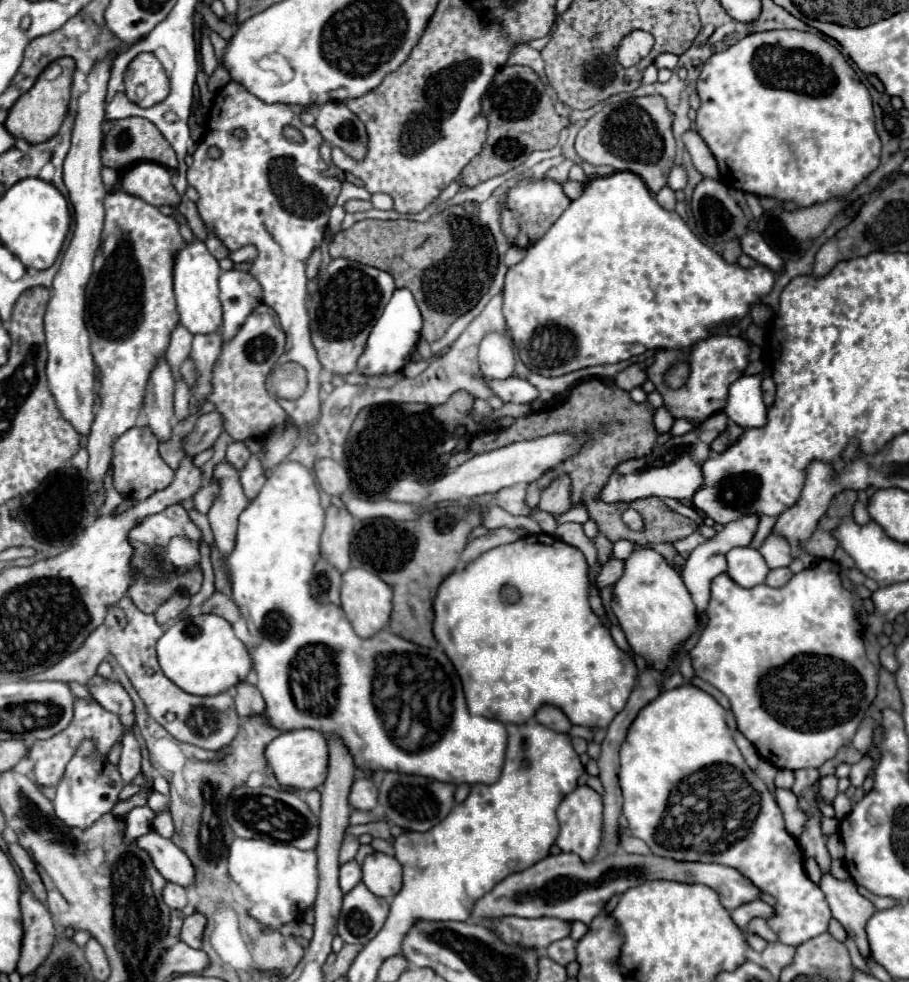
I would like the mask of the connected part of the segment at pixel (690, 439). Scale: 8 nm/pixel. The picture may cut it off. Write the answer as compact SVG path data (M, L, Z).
M715 413L701 425L697 425L693 431L681 435L681 437L671 437L665 445L655 447L651 455L645 459L631 459L621 463L609 477L601 499L607 503L613 501L635 501L643 497L673 497L676 500L691 498L694 493L703 485L703 475L701 475L701 465L709 459L709 445L725 431L727 427L727 415L725 413Z

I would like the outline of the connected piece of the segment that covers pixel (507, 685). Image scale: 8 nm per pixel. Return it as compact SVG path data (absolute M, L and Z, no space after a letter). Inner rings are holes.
M545 533L529 535L529 537L523 537L523 539L517 539L515 543L499 545L499 547L483 553L473 563L465 565L463 571L451 573L439 585L437 599L435 599L435 605L433 605L433 609L435 609L433 633L439 641L439 645L445 649L447 657L455 663L455 667L459 671L463 691L465 691L465 699L467 699L467 707L473 715L483 715L483 717L497 719L497 721L503 721L503 723L525 723L527 719L531 719L535 715L535 711L541 705L551 703L551 705L559 707L573 725L583 725L583 727L589 727L589 729L591 727L593 729L597 729L597 727L605 729L611 723L611 719L619 711L623 711L631 691L635 689L637 667L631 661L631 657L615 645L609 629L603 625L601 617L591 609L591 605L589 605L589 587L591 587L591 579L589 579L589 565L585 561L585 555L577 547L573 547L573 545L569 545L569 543L565 543L557 537L545 535Z

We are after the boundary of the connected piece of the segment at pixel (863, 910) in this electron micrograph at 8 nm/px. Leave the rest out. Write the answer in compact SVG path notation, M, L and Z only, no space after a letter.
M823 875L819 887L827 897L833 917L845 927L847 935L855 941L861 957L867 959L871 951L865 935L865 925L877 911L875 905L857 891L857 885L851 879L841 881L833 875Z

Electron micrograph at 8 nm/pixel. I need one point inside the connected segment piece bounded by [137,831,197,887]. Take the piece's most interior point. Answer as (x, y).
(173, 864)

